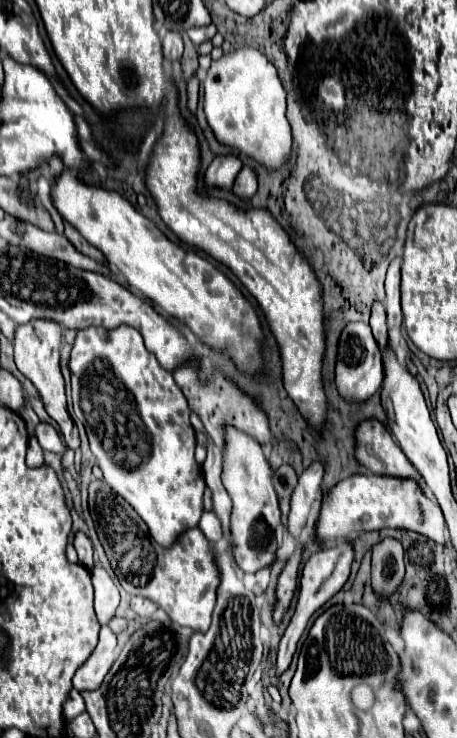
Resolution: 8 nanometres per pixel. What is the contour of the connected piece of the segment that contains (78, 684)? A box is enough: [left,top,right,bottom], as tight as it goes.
[74,626,117,689]

